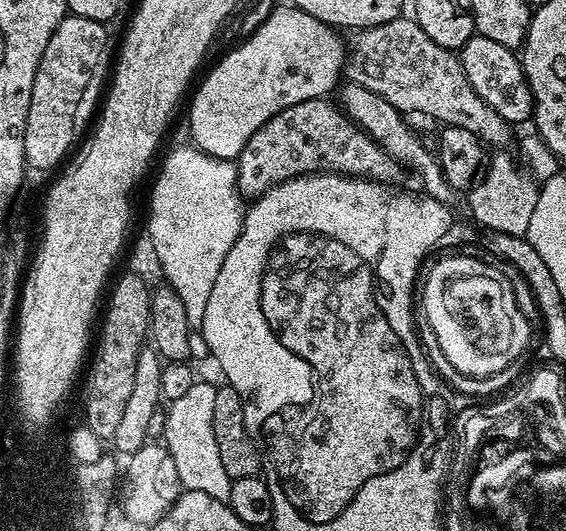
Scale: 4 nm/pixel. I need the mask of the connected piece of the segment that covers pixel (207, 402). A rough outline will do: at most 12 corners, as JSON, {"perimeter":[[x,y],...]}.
{"perimeter":[[218,385],[168,405],[163,444],[182,489],[228,501],[215,442]]}

